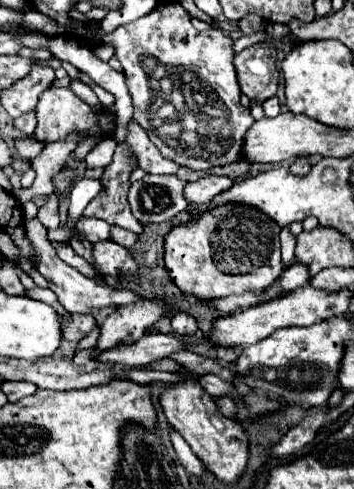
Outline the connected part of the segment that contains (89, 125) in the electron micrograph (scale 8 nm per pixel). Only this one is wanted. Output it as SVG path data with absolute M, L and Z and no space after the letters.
M51 85L49 89L45 89L39 97L37 103L37 129L35 129L35 137L43 143L49 141L57 141L61 137L65 137L71 131L81 131L83 135L107 135L109 131L115 133L115 117L111 113L95 113L91 111L91 107L81 101L69 87L55 87Z

